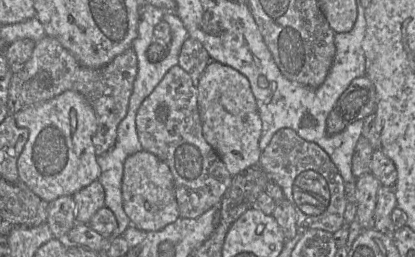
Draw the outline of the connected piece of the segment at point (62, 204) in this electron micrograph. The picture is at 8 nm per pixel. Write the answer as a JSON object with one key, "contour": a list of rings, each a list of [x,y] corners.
{"contour":[[[61,196],[47,205],[47,220],[52,234],[65,240],[76,221],[76,203],[73,196]]]}

